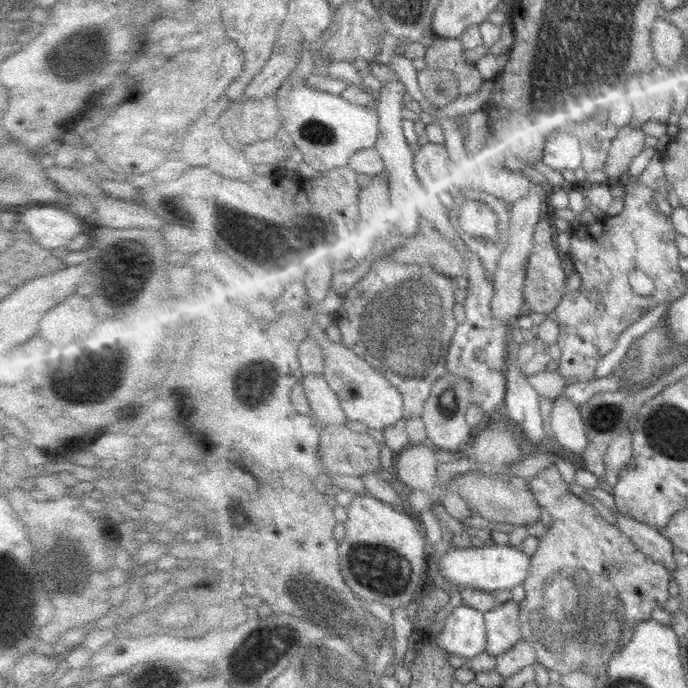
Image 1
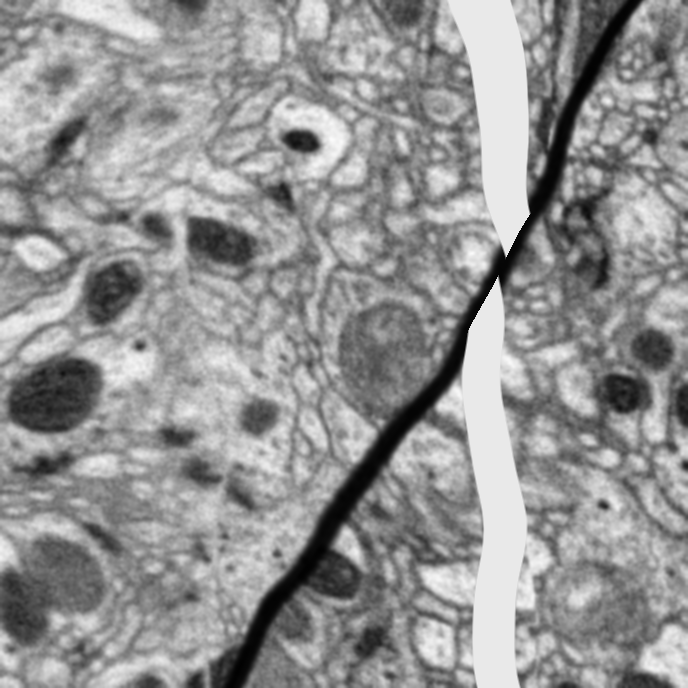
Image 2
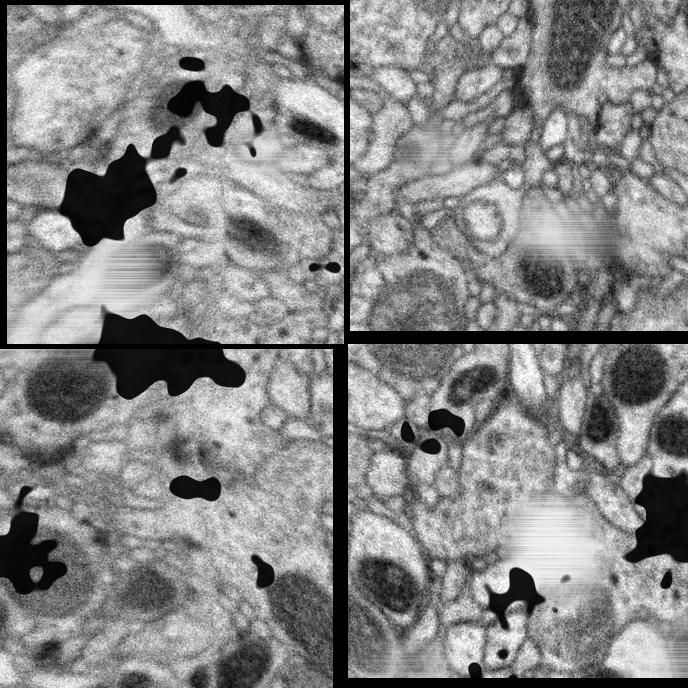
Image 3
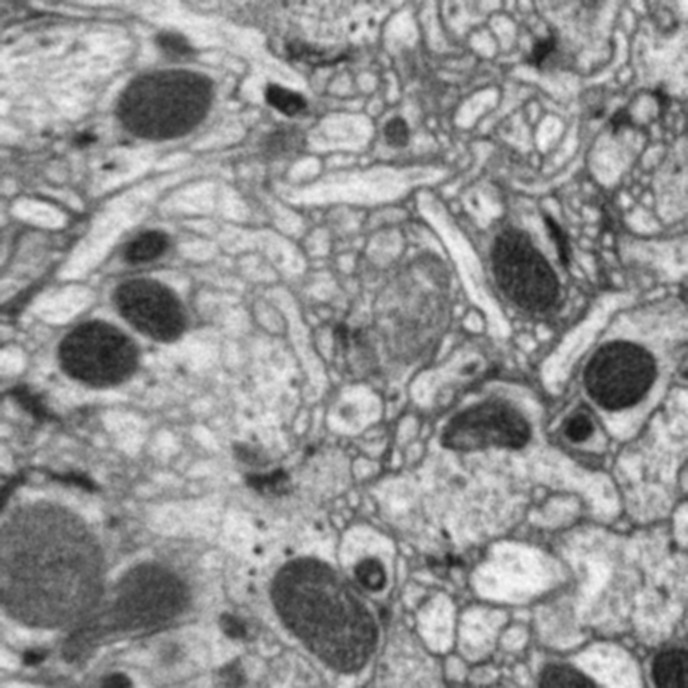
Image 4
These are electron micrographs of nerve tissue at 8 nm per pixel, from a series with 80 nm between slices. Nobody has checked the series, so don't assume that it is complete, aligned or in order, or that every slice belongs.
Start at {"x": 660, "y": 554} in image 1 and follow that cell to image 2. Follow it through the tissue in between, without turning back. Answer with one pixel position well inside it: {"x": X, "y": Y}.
{"x": 655, "y": 503}

